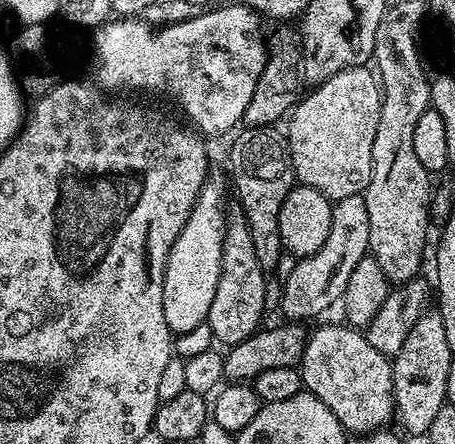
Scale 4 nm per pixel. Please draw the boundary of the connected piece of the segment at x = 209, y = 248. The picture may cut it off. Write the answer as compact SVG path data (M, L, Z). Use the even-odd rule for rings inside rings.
M216 171L211 172L194 201L194 209L182 233L178 233L170 249L162 285L162 313L166 313L166 325L173 336L190 333L190 329L208 322L210 304L214 302L214 289L218 289L218 277L222 273L222 245L224 228L228 225L228 199L230 203L227 178L224 179Z

